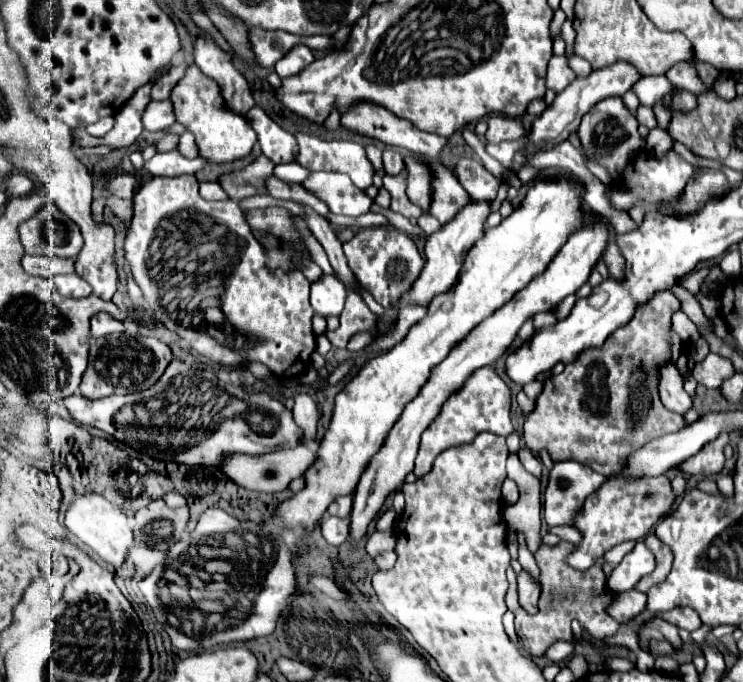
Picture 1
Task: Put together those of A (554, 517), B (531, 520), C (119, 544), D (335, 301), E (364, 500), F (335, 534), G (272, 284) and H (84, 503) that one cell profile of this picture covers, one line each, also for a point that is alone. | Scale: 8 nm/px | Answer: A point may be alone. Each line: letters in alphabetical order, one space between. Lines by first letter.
A
B
C H
D
E
F
G

